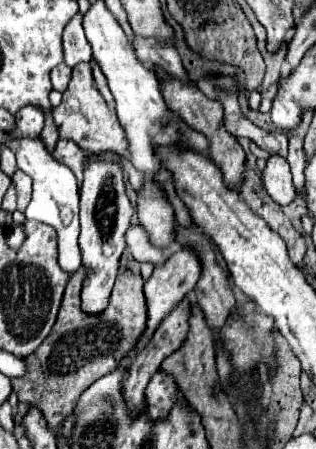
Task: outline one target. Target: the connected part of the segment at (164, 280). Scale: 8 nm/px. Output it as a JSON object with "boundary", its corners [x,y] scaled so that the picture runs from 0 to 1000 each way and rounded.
{"boundary":[[[560,552],[560,561],[509,592],[491,592],[478,619],[459,628],[453,646],[459,646],[459,664],[465,664],[465,735],[446,748],[434,775],[453,775],[472,757],[472,748],[484,744],[484,735],[503,726],[503,717],[522,708],[522,699],[541,695],[547,677],[566,677],[579,659],[592,659],[598,650],[611,650],[617,633],[623,633],[623,615],[636,615],[636,592],[623,588],[623,570],[611,570],[611,561],[598,561],[598,552]]]}

